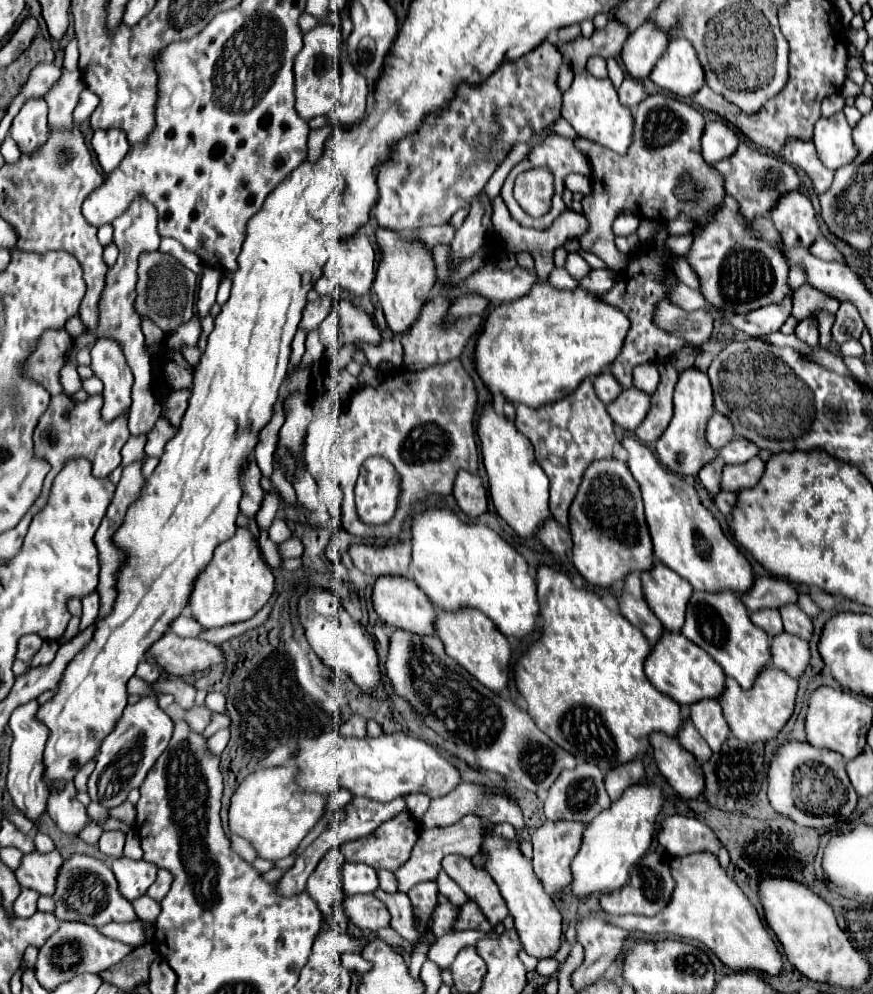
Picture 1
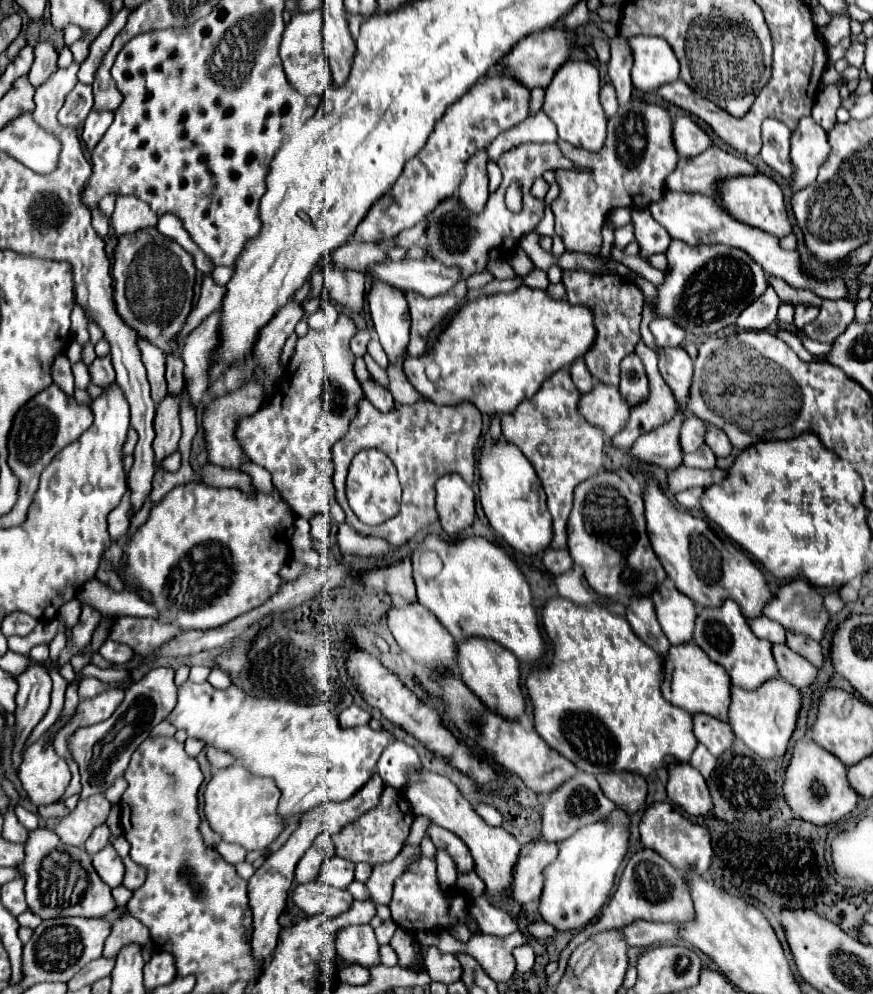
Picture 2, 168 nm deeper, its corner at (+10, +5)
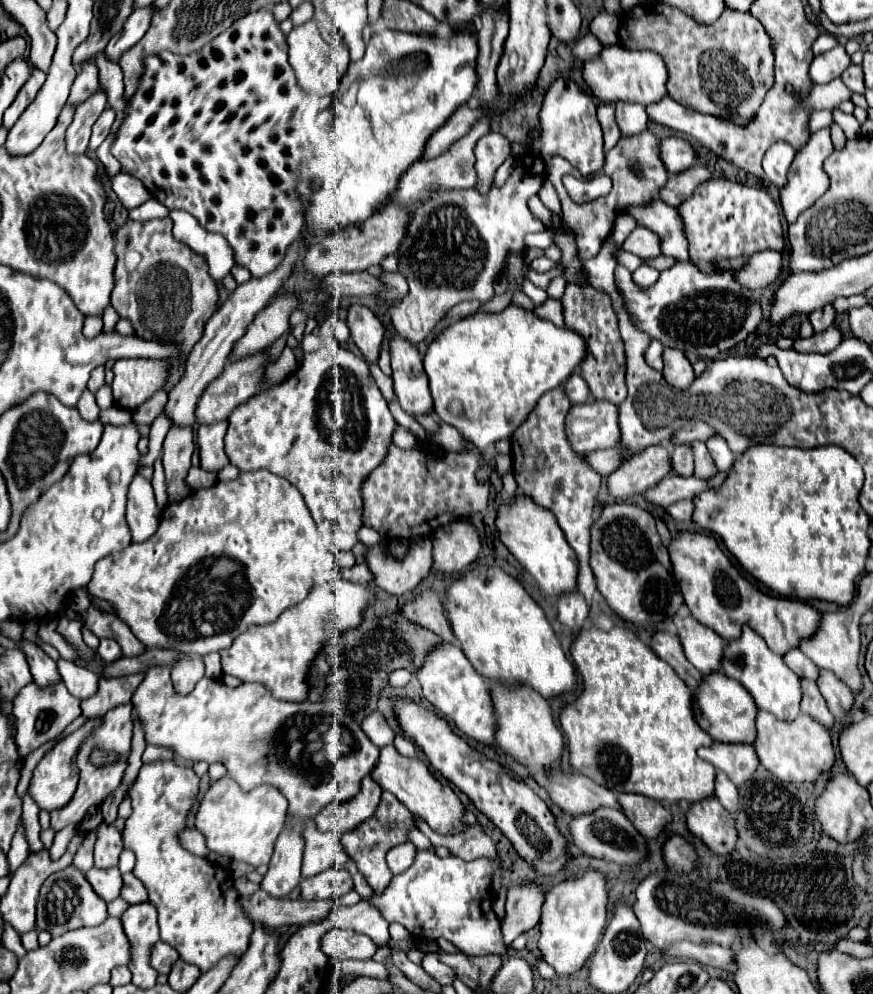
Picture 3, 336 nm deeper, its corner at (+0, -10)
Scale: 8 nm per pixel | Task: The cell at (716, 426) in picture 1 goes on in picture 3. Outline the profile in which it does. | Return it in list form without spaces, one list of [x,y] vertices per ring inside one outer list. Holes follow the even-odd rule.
[[[689,445],[673,447],[671,465],[673,465],[673,471],[677,471],[679,475],[691,477],[693,475],[693,449]]]

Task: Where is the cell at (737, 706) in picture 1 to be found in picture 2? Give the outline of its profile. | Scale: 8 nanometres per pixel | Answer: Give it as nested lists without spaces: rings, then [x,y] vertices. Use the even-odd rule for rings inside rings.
[[[769,680],[761,688],[749,692],[737,686],[731,688],[729,724],[739,740],[743,740],[753,752],[765,758],[783,758],[789,746],[789,738],[797,726],[797,714],[801,708],[801,694],[785,680]]]

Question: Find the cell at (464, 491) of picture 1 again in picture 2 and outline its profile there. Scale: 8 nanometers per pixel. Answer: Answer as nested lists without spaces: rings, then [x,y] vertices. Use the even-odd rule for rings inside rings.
[[[457,474],[437,482],[437,514],[441,528],[453,538],[471,526],[475,518],[475,494]]]

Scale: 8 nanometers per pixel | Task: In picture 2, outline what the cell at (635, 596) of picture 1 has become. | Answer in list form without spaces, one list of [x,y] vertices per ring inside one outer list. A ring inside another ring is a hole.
[[[631,598],[629,610],[627,610],[627,622],[631,624],[633,632],[653,650],[657,650],[661,656],[667,656],[671,642],[667,640],[665,632],[659,626],[659,620],[655,616],[655,608],[651,598]]]

